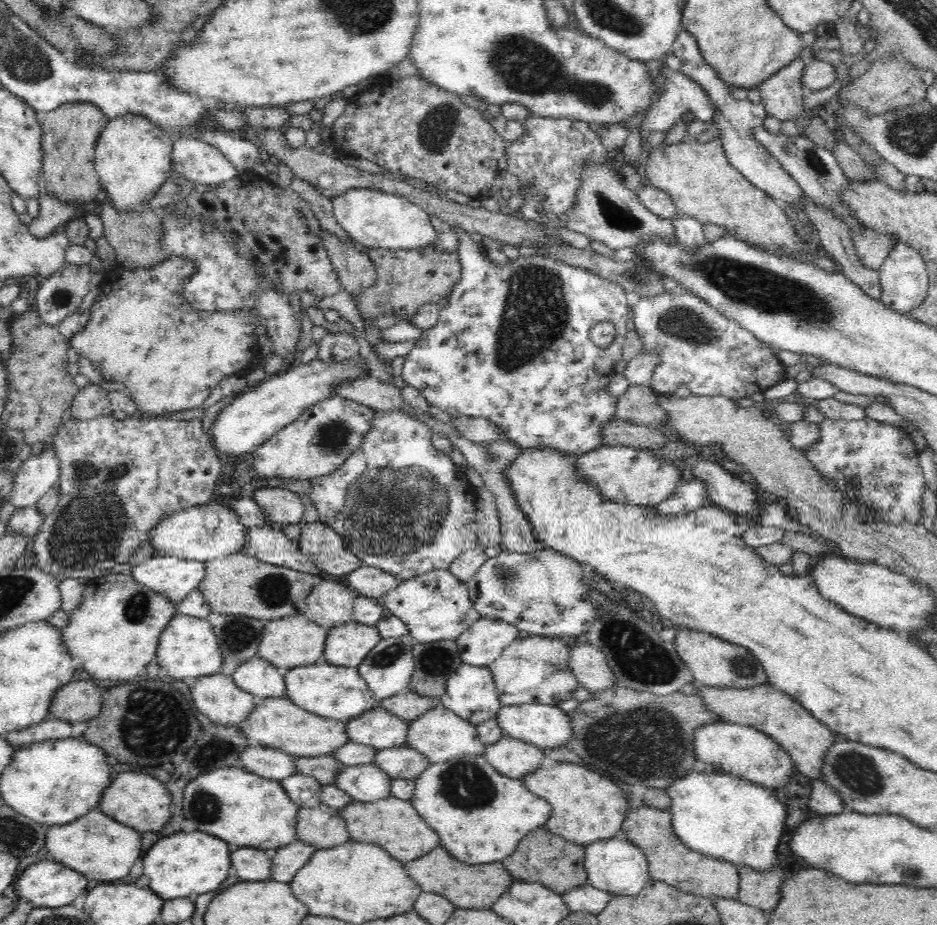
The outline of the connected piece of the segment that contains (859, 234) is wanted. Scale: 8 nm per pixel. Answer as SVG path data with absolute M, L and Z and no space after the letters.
M859 227L853 231L854 244L862 263L878 270L890 256L890 252L901 241L897 234L886 234L876 230Z

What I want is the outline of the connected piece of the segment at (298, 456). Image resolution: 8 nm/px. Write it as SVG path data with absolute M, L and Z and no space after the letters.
M341 395L320 401L255 447L252 451L254 475L266 480L278 478L282 482L312 482L329 477L340 470L340 466L345 465L350 455L365 444L365 438L371 433L376 417L377 412L373 408Z

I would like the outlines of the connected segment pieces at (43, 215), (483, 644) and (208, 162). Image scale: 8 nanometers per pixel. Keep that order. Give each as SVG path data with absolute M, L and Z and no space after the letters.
M45 179L41 180L39 206L38 216L33 218L27 227L37 237L50 236L58 226L62 226L62 224L72 220L73 214L77 212L72 209L72 206L63 205L46 193Z
M481 617L457 638L460 656L466 664L488 667L519 638L518 634L516 625Z
M194 136L176 139L172 158L174 172L196 184L214 186L236 174L232 163L217 148Z

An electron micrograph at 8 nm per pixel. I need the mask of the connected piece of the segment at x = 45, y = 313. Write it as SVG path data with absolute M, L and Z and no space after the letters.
M64 265L59 273L47 277L35 296L36 311L43 322L58 327L60 322L76 312L97 279L102 281L101 277L95 277L88 265Z

